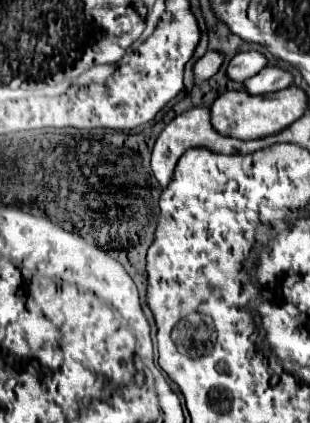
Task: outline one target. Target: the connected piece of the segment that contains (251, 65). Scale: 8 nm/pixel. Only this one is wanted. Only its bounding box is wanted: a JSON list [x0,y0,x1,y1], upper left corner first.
[227,51,267,81]

